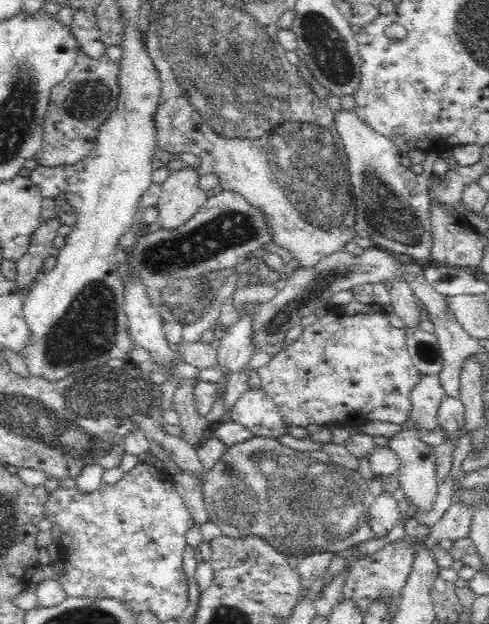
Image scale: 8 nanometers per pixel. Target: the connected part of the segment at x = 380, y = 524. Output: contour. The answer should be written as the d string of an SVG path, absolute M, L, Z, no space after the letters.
M379 494L369 507L367 524L370 533L376 539L382 539L391 533L391 530L403 522L403 516L399 512L398 503L392 499L392 494Z

